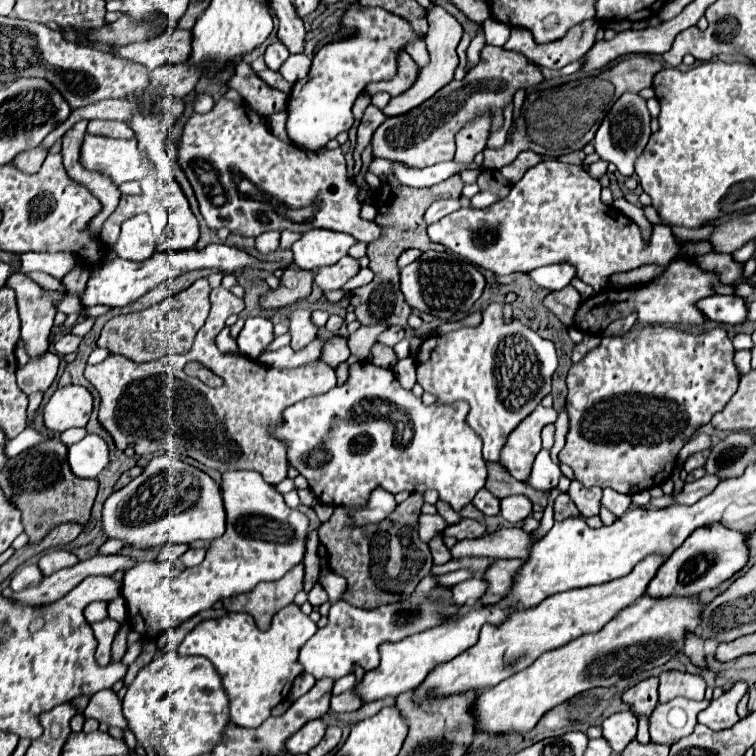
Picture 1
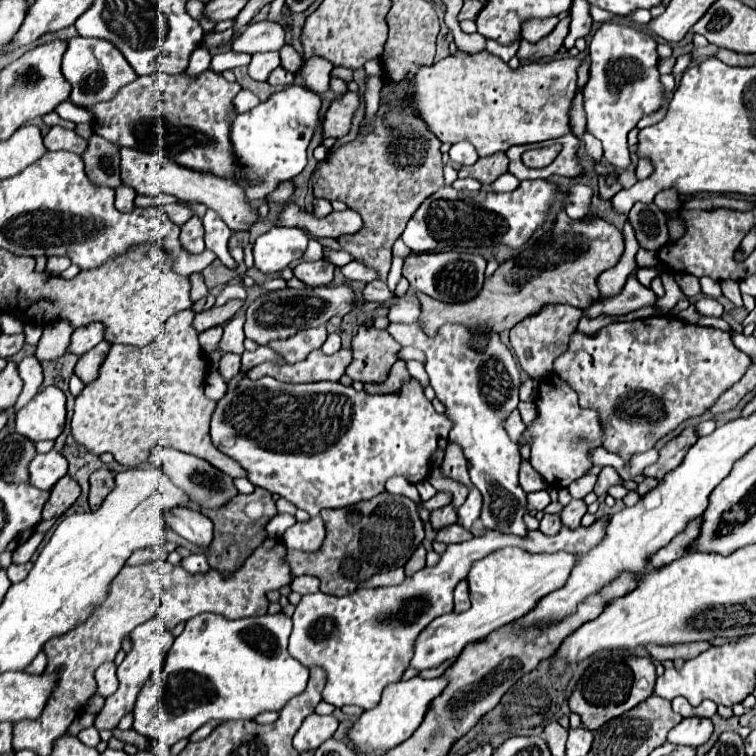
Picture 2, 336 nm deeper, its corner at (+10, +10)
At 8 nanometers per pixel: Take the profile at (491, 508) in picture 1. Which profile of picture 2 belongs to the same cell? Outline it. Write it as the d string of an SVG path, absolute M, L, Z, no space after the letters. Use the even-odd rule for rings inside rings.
M471 488L465 504L461 508L457 508L459 524L463 524L469 530L471 524L479 518L479 514L481 514L481 492L477 488Z

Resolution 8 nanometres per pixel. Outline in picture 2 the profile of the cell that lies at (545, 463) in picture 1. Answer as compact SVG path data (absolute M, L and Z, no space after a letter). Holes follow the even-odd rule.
M549 374L549 378L539 384L539 398L535 404L537 418L531 426L527 426L521 444L531 442L531 466L545 478L549 486L567 488L575 478L581 478L591 468L587 452L595 446L601 446L597 412L583 410L577 402L575 390L555 374Z

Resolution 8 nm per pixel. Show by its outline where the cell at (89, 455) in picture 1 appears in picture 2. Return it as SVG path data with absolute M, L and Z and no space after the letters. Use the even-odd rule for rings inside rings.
M57 450L45 452L45 454L37 454L33 458L33 462L29 464L29 474L31 474L31 484L39 490L51 490L57 480L61 480L67 474L69 462L63 454L59 454Z

